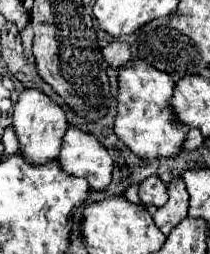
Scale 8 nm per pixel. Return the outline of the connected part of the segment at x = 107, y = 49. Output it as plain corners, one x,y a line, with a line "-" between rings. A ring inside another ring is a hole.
120,40
108,42
108,44
102,48
102,54
104,54
104,58
108,60
108,64
110,64
112,68
120,68
122,64
126,64
126,62
130,60
128,44
126,44
126,42
120,42

